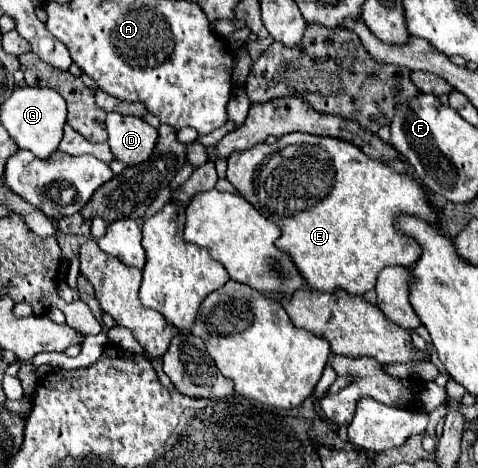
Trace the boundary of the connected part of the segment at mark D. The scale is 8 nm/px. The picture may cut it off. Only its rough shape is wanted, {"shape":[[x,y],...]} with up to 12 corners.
{"shape":[[109,113],[109,147],[125,165],[143,163],[157,129]]}

